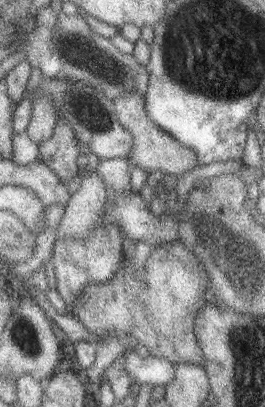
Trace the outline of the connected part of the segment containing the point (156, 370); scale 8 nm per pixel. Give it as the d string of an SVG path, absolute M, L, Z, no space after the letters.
M132 348L131 350L124 351L124 364L122 364L122 369L126 371L126 375L130 377L130 383L133 387L137 388L139 386L144 386L145 384L148 387L154 386L166 386L170 380L172 380L172 374L174 374L174 365L170 365L168 361L152 357L149 355L147 358L140 358L138 354Z

